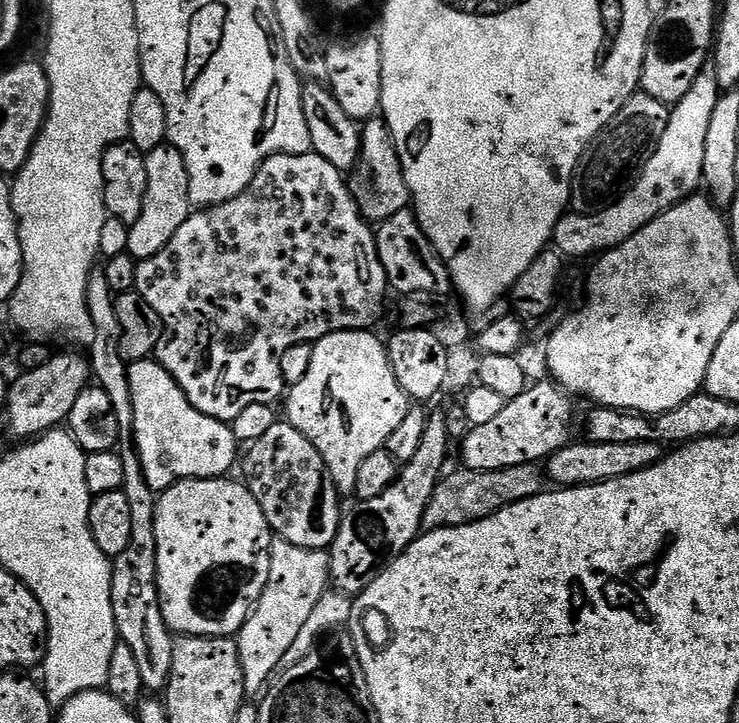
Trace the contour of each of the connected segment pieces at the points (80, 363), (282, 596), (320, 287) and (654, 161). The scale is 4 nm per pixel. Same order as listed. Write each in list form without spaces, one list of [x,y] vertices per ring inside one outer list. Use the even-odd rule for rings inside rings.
[[[64,350],[53,354],[42,370],[21,371],[20,377],[11,381],[8,390],[8,428],[20,438],[35,438],[53,431],[67,421],[78,394],[90,384],[90,365],[76,350]]]
[[[279,538],[273,539],[270,577],[259,602],[236,636],[243,668],[244,690],[249,697],[256,695],[270,676],[273,677],[284,653],[298,638],[298,633],[327,591],[330,579],[327,551],[310,551]]]
[[[307,152],[301,156],[294,154],[278,154],[277,156],[268,156],[264,163],[260,165],[260,169],[256,172],[256,176],[250,182],[250,186],[246,186],[246,190],[242,190],[242,194],[238,194],[238,198],[232,198],[230,202],[216,204],[212,208],[202,208],[193,211],[191,216],[186,218],[186,222],[182,222],[178,234],[174,234],[174,238],[170,238],[170,242],[166,246],[162,246],[162,250],[158,250],[158,254],[154,254],[154,258],[146,258],[139,261],[136,266],[136,287],[135,291],[139,292],[142,298],[146,298],[146,302],[150,302],[150,306],[154,306],[154,310],[162,318],[164,323],[164,333],[160,339],[160,345],[156,347],[154,353],[155,359],[166,369],[174,378],[174,382],[178,382],[178,386],[182,390],[182,394],[186,394],[188,401],[202,414],[206,414],[215,420],[223,420],[231,422],[234,418],[238,418],[238,414],[242,414],[242,410],[246,410],[246,406],[254,406],[255,404],[271,404],[277,403],[276,399],[283,397],[286,392],[286,384],[284,388],[284,355],[291,348],[296,348],[299,344],[305,346],[311,345],[313,342],[320,340],[323,336],[329,336],[335,332],[363,332],[365,330],[375,329],[376,323],[380,320],[380,315],[384,312],[384,295],[389,295],[388,279],[386,278],[386,270],[382,270],[382,262],[378,258],[378,250],[376,249],[376,233],[373,225],[365,220],[360,213],[360,208],[353,198],[351,190],[348,189],[348,180],[345,173],[339,172],[334,166],[330,166],[330,162],[326,162],[326,158],[317,156],[315,152]]]
[[[709,62],[700,71],[698,78],[694,78],[694,86],[686,90],[686,98],[682,98],[671,109],[666,134],[662,134],[658,150],[654,150],[650,162],[637,178],[636,185],[614,206],[596,216],[561,216],[554,233],[555,251],[565,258],[573,256],[574,259],[580,260],[583,256],[595,257],[597,254],[619,248],[625,240],[645,228],[650,221],[693,195],[704,183],[702,158],[706,154],[706,133],[720,95],[722,89],[716,81],[714,66]]]

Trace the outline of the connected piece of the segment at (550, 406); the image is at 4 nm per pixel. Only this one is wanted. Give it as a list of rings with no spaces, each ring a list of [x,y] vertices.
[[[533,383],[525,388],[518,398],[507,401],[502,414],[486,422],[486,426],[469,427],[463,437],[463,467],[475,472],[493,472],[510,466],[536,464],[540,460],[547,461],[558,449],[570,443],[573,439],[573,401],[569,393],[561,390],[555,383],[547,383]]]

